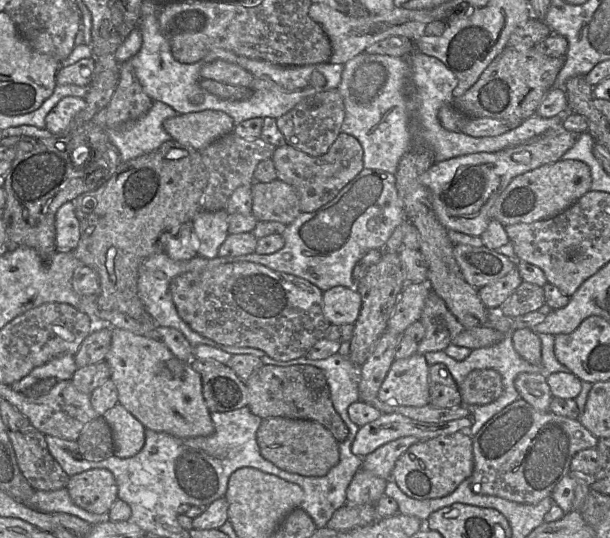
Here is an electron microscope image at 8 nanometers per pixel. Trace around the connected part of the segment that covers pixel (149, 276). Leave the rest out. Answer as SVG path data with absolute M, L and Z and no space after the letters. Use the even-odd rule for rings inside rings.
M165 251L153 254L141 264L139 269L138 284L137 284L139 298L142 301L147 314L155 321L156 326L170 327L179 330L189 341L192 347L195 347L200 344L205 344L214 347L216 349L220 349L231 355L250 354L259 358L264 357L265 352L256 348L233 347L233 346L222 345L211 339L203 337L199 333L192 330L188 326L188 324L186 324L181 319L172 300L172 295L170 292L170 283L178 275L194 270L211 269L216 266L228 264L228 263L233 263L233 259L230 256L229 257L218 256L213 259L206 259L204 257L196 255L193 258L186 261L177 261L171 259Z

